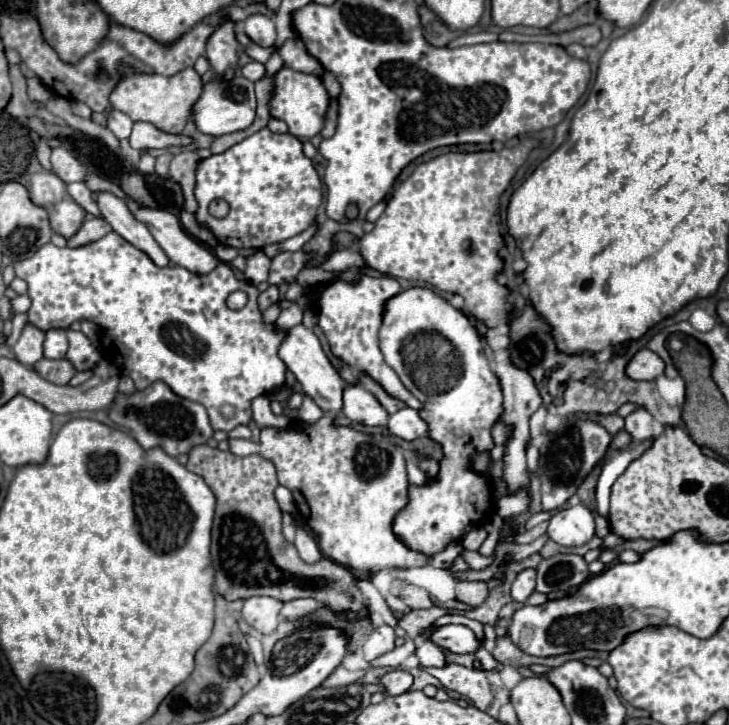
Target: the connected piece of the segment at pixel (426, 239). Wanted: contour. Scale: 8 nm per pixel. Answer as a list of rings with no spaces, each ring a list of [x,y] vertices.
[[[534,138],[520,140],[514,148],[502,148],[498,152],[486,150],[486,152],[450,152],[442,154],[434,160],[428,160],[424,164],[418,164],[416,170],[408,180],[404,180],[394,194],[390,196],[384,214],[376,220],[374,230],[370,234],[364,234],[364,238],[358,242],[358,252],[364,256],[366,264],[392,274],[394,278],[406,278],[406,280],[418,280],[428,282],[430,286],[452,292],[464,298],[466,310],[486,324],[486,334],[482,338],[486,350],[490,350],[490,364],[494,374],[500,380],[502,392],[504,392],[504,414],[502,422],[514,424],[514,434],[506,442],[506,454],[504,454],[504,480],[508,482],[510,490],[516,490],[520,486],[530,486],[530,474],[526,468],[526,444],[530,442],[528,432],[528,420],[530,416],[540,408],[542,396],[538,394],[538,388],[534,386],[534,378],[526,374],[526,370],[514,366],[510,362],[510,314],[512,306],[508,304],[510,290],[502,284],[498,284],[498,274],[504,270],[504,260],[500,258],[500,250],[504,248],[504,238],[500,234],[500,212],[498,212],[498,200],[510,186],[510,180],[514,178],[516,170],[526,162],[530,150],[538,148],[540,142]]]

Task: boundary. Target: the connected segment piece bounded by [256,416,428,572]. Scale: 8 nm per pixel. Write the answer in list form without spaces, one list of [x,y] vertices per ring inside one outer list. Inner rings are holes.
[[[322,416],[316,424],[292,422],[286,430],[262,428],[256,454],[274,462],[278,482],[292,492],[300,514],[310,514],[304,520],[326,558],[362,572],[428,562],[428,556],[406,548],[392,532],[394,516],[408,502],[406,462],[396,444],[336,426],[330,416]]]

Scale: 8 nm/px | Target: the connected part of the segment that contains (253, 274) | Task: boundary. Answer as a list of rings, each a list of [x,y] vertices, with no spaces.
[[[262,252],[254,254],[248,258],[248,264],[246,264],[246,280],[254,286],[258,286],[260,282],[266,282],[268,280],[268,272],[270,272],[270,258],[264,256]]]

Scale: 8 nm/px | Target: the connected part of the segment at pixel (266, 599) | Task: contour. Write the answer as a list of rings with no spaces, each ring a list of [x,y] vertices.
[[[270,596],[246,598],[242,606],[242,618],[260,634],[272,634],[280,622],[282,602]]]

